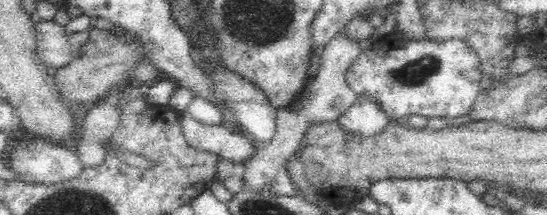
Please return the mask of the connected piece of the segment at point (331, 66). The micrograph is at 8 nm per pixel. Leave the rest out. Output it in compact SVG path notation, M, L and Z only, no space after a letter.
M342 32L317 51L317 54L314 74L309 83L309 93L306 98L300 99L299 109L277 109L276 132L272 140L268 144L259 145L254 156L246 164L239 166L245 189L259 191L268 189L273 195L302 197L302 191L296 187L296 183L286 168L288 159L295 157L301 147L303 137L312 124L336 121L340 116L344 116L344 112L354 104L357 94L348 86L345 76L352 60L356 60L360 54L360 43L348 41Z

